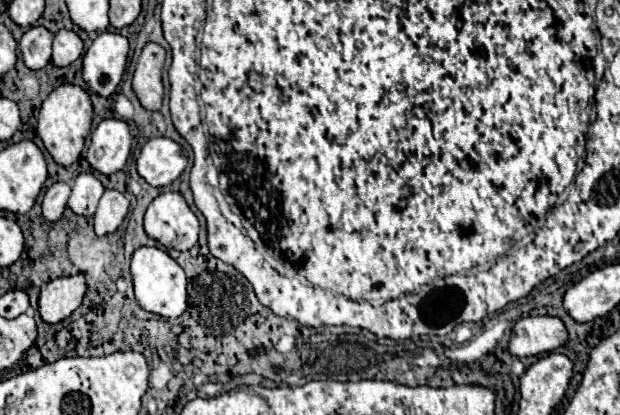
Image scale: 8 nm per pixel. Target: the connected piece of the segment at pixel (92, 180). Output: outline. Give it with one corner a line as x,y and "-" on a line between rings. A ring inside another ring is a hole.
92,172
78,174
78,178
72,184
68,206
80,216
92,216
96,212
96,206
102,194
104,194
104,186

